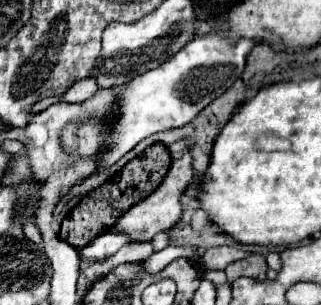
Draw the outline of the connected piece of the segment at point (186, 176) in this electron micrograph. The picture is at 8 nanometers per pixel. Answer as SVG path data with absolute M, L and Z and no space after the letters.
M186 148L182 158L172 160L172 166L168 170L168 176L164 176L162 184L156 188L156 192L152 192L148 198L144 198L140 204L134 204L126 214L122 214L118 218L118 222L114 224L116 230L128 234L132 240L136 242L144 242L144 240L152 240L158 232L168 232L172 230L182 216L182 202L180 196L184 194L184 190L188 188L188 184L194 180L194 168L192 168L192 150Z

